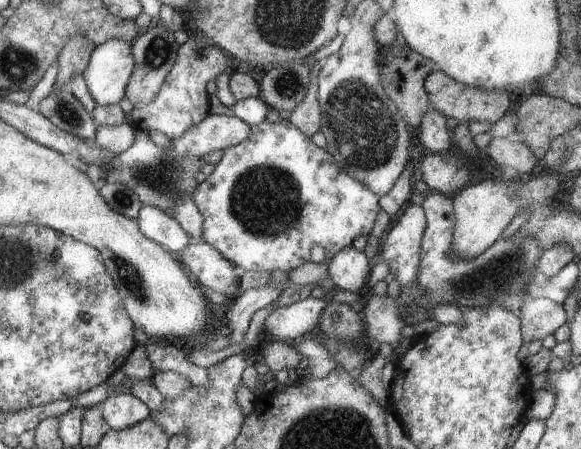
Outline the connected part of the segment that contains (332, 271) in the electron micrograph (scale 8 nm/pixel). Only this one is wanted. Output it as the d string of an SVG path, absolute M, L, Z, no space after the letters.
M350 245L327 263L327 272L334 281L335 290L366 296L369 292L367 282L372 266L373 263L368 261L363 251Z

